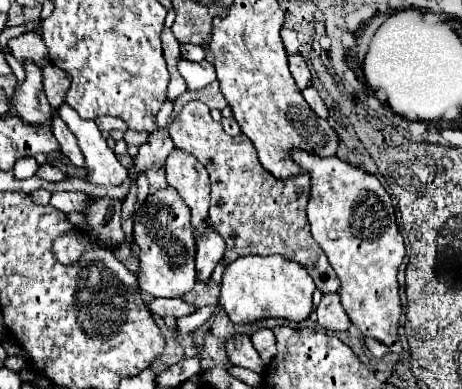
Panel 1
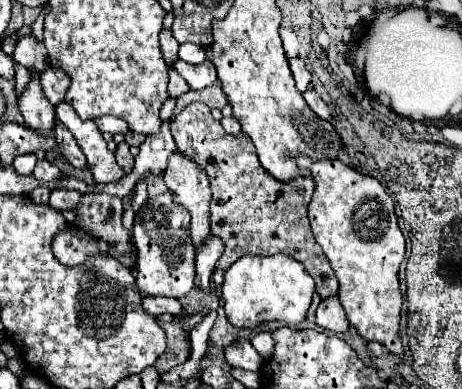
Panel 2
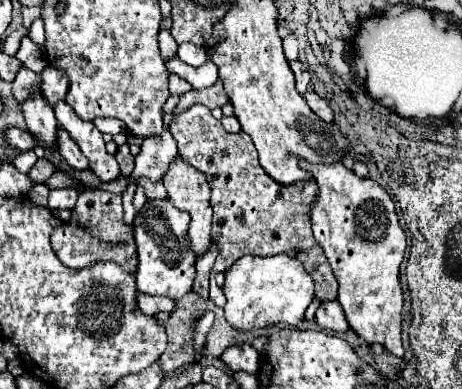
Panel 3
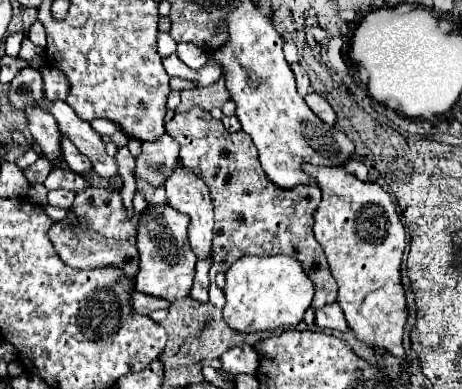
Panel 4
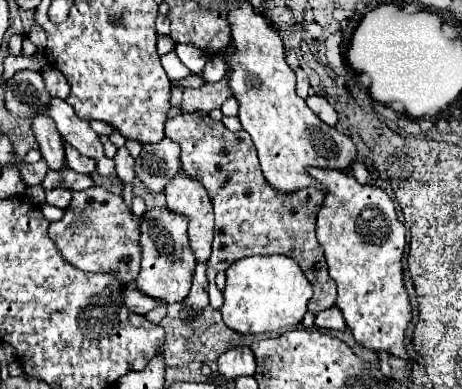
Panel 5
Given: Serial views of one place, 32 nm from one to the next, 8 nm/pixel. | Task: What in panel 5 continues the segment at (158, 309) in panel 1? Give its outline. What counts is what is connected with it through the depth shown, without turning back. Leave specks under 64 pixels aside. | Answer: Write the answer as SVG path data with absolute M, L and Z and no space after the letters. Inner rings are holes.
M128 284L128 292L124 292L124 296L128 300L128 308L132 308L132 312L136 312L136 314L148 314L156 306L166 306L166 302L150 298L150 296L142 294L140 290L136 290L134 284Z

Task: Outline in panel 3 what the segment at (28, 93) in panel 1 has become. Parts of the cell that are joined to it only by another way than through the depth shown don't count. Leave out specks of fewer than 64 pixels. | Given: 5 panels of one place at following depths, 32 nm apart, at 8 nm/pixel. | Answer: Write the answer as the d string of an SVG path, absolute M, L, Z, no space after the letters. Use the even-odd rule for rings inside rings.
M32 90L30 96L20 104L24 118L26 118L26 126L34 136L40 136L40 140L44 140L46 150L54 148L54 140L56 140L56 130L58 130L58 122L54 116L52 106L48 104L48 100Z

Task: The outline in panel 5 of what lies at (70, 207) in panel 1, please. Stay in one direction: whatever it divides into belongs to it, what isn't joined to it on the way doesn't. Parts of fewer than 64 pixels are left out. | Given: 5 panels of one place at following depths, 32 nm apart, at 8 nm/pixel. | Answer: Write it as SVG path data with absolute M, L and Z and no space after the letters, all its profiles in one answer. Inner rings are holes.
M54 188L50 192L46 192L46 202L58 208L68 208L72 202L72 192L64 190L64 188Z

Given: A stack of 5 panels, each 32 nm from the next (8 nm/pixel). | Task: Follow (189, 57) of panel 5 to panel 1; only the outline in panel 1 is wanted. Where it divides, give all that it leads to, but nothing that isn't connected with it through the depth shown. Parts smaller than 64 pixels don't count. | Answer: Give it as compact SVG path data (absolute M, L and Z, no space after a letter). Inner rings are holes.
M184 44L182 48L182 58L192 60L192 62L202 62L204 60L204 48L194 46L194 44Z

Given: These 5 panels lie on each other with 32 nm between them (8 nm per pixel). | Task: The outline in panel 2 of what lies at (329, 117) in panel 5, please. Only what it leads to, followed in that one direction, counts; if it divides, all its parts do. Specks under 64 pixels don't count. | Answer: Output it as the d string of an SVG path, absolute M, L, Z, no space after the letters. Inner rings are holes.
M310 88L310 90L306 90L304 92L304 100L308 102L308 106L320 116L320 118L324 118L324 120L330 120L330 108L326 106L326 102L316 94L316 90L314 88Z

